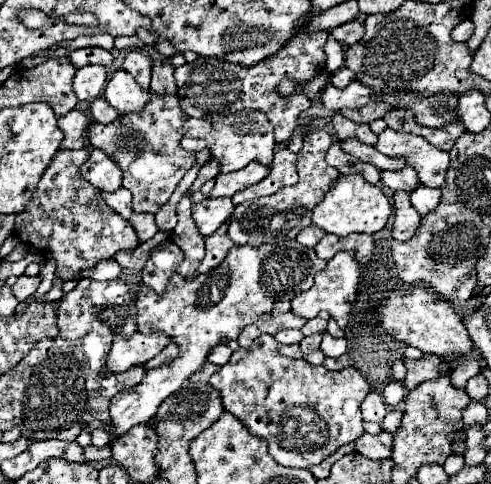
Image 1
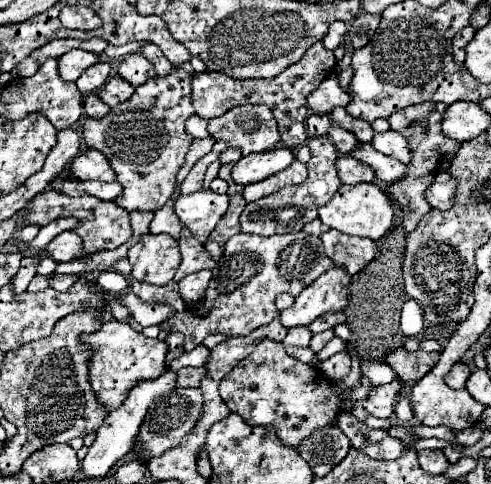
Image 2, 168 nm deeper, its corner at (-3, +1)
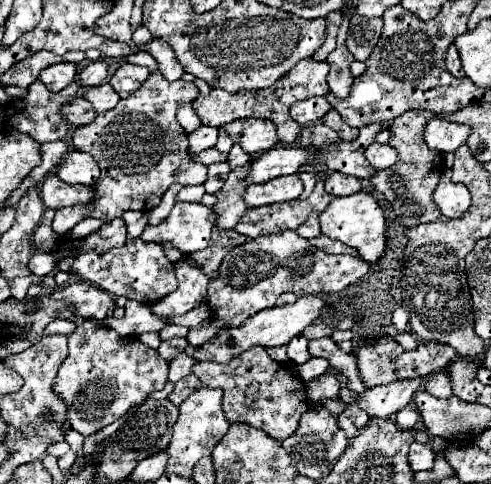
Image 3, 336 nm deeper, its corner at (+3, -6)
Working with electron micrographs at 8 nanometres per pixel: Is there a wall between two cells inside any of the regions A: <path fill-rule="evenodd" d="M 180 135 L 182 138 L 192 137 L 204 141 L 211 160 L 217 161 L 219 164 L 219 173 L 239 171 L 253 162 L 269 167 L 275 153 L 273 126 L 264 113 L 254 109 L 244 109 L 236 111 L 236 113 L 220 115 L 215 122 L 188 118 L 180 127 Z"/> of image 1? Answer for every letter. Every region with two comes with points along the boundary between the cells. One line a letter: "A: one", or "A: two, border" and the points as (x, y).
A: one

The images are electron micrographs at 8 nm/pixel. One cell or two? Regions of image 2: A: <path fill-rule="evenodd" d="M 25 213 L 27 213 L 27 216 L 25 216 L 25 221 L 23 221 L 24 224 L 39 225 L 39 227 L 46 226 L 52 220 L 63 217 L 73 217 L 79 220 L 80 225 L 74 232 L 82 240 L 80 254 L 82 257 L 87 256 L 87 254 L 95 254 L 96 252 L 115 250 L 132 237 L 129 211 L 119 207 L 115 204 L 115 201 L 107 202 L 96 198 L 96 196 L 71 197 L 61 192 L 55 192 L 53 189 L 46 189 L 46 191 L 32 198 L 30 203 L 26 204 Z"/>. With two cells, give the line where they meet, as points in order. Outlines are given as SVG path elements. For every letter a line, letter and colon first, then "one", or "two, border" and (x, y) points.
A: one

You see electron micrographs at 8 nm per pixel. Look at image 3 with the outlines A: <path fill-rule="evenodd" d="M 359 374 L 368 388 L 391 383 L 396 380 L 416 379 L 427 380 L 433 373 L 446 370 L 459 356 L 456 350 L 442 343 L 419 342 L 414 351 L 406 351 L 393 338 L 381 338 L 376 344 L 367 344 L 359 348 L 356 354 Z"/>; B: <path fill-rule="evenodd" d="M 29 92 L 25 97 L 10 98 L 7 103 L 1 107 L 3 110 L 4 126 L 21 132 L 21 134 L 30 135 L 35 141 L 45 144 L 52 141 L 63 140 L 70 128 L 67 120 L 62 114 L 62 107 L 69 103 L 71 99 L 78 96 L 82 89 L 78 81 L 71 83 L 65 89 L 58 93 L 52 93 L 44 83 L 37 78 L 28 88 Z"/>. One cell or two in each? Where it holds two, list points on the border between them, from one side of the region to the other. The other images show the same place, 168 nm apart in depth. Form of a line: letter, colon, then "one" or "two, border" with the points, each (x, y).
A: one
B: one

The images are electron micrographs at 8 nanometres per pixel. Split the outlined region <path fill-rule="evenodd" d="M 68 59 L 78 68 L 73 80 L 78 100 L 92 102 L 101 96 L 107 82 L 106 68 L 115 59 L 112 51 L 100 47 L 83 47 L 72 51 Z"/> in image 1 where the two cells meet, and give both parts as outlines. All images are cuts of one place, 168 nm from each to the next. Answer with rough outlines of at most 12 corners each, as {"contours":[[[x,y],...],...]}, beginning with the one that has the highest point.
{"contours":[[[83,47],[72,51],[68,59],[76,68],[114,63],[111,50]],[[78,68],[73,80],[78,100],[92,102],[103,94],[107,69]]]}

